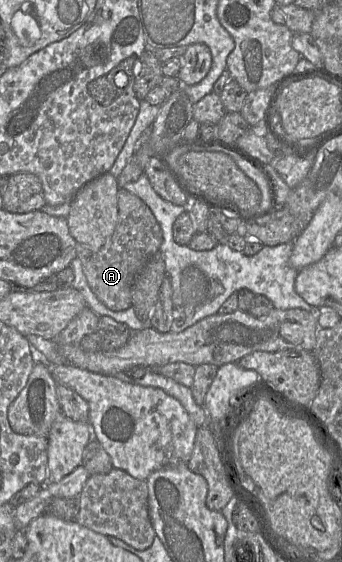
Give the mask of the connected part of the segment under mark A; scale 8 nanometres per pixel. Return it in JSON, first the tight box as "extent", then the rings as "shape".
{"extent":[76,188,163,311],"shape":[[[120,188],[117,193],[118,221],[114,232],[98,250],[76,244],[77,258],[92,292],[108,309],[123,311],[132,304],[132,287],[138,273],[159,252],[163,235],[149,207],[136,195]]]}

